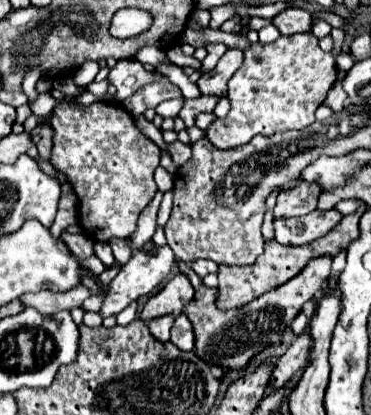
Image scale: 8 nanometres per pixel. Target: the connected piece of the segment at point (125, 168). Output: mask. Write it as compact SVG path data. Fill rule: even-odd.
M65 97L53 107L49 125L53 129L51 165L67 177L73 187L73 193L79 199L79 225L85 235L101 243L107 243L113 237L129 239L137 227L139 213L157 193L153 173L159 167L159 147L137 129L135 119L121 105L107 105L97 101L83 107L71 103L71 99Z

